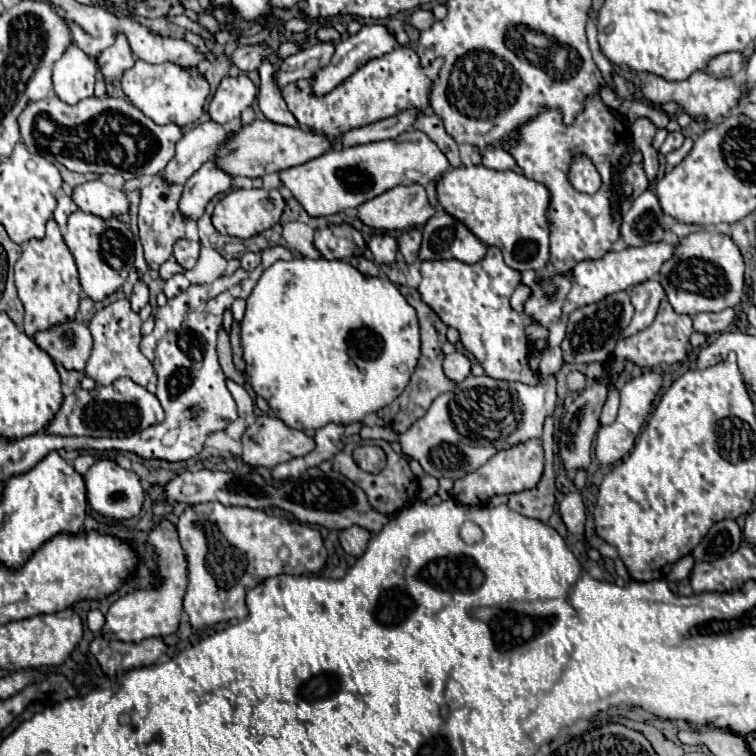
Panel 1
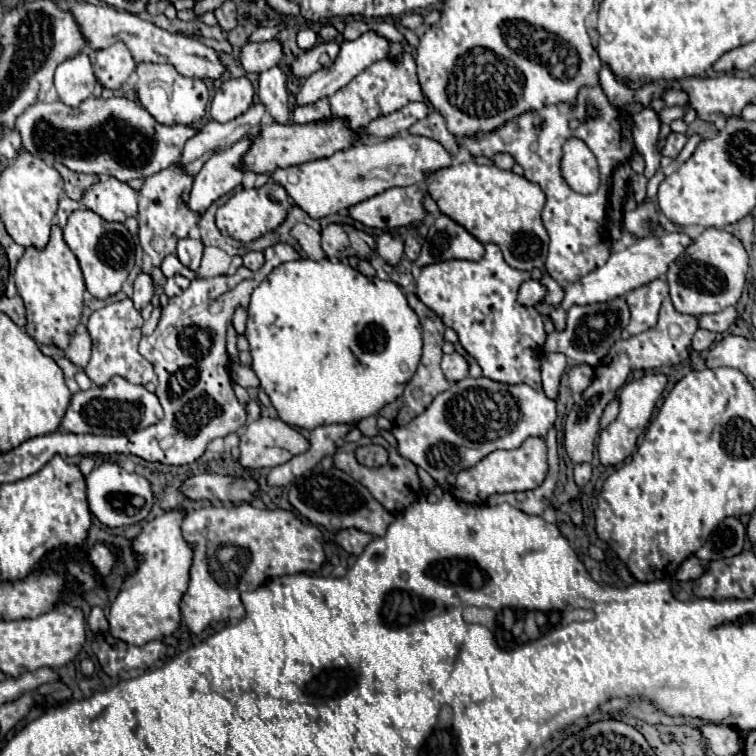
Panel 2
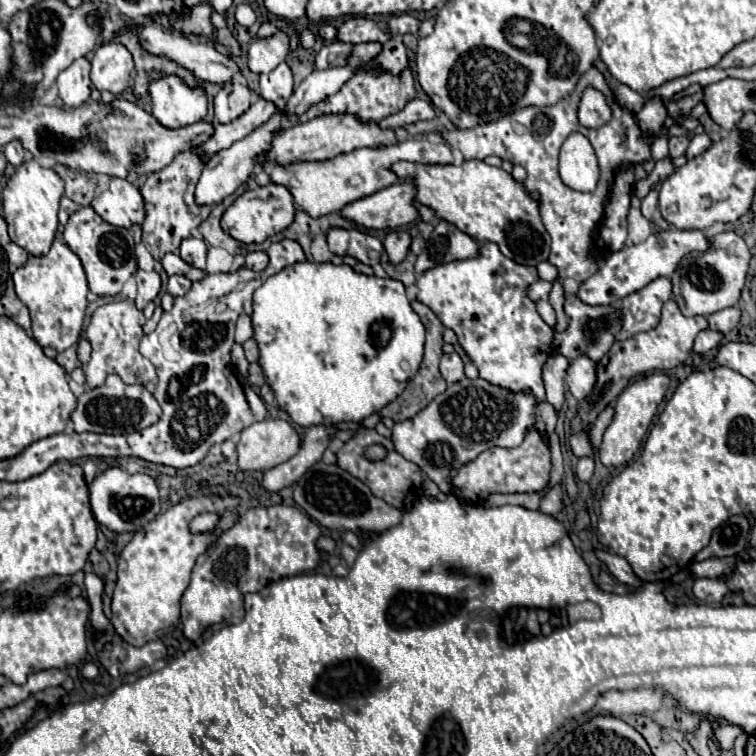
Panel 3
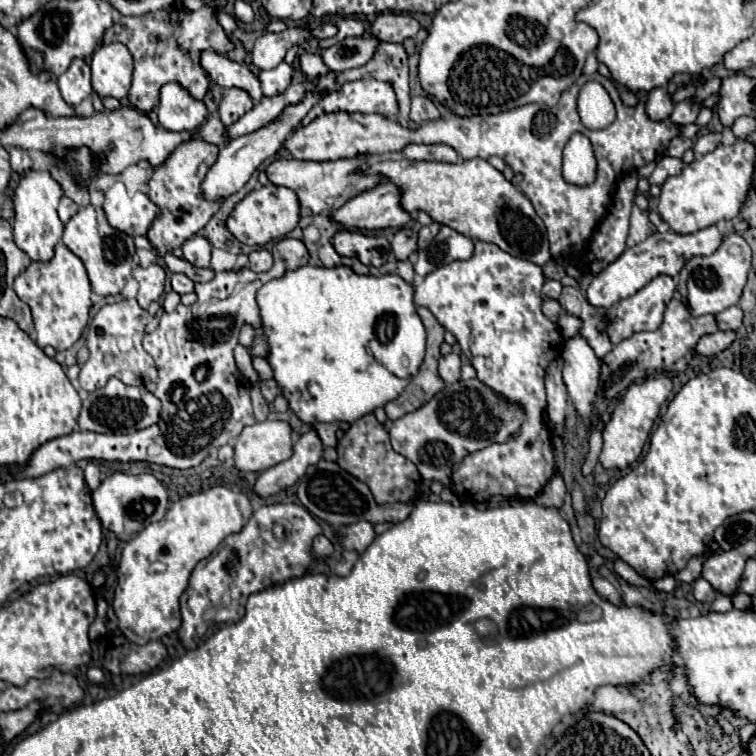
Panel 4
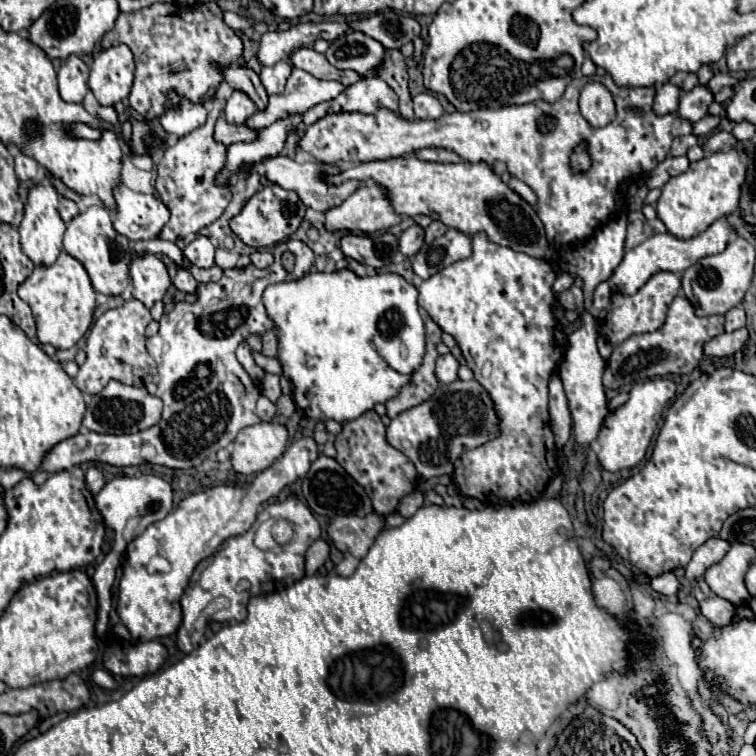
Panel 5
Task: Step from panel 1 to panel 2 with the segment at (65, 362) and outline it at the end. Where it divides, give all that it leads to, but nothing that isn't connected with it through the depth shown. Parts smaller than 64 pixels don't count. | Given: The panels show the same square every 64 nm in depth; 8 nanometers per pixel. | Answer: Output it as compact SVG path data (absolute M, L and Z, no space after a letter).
M76 332L74 338L72 338L72 342L70 342L70 346L68 346L66 350L58 350L56 346L42 346L42 352L48 354L48 356L52 356L52 358L56 358L56 356L66 356L66 358L70 358L76 366L84 368L84 366L88 364L88 360L90 360L90 346L92 346L92 344L90 344L88 332Z

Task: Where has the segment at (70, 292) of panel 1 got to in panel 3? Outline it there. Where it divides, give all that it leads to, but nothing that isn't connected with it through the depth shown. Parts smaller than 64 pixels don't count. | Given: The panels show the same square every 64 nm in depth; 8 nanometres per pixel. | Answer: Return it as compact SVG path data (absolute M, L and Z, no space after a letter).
M56 234L56 240L46 256L28 256L28 262L18 268L12 278L18 298L30 310L34 340L42 348L50 346L56 352L64 352L66 348L76 344L82 332L88 306L88 280L80 258L62 242L62 234Z

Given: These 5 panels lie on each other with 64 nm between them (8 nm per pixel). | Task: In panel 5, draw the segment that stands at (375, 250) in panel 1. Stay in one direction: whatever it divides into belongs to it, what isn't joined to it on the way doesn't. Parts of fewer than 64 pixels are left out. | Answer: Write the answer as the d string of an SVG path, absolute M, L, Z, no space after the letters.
M412 226L408 230L404 230L404 234L400 236L400 252L408 258L412 258L424 244L424 228L422 226Z

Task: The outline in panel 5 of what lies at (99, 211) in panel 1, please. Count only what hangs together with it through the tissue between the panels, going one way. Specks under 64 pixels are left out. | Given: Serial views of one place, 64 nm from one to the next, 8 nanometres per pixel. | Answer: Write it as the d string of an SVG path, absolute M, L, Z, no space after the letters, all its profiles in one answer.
M126 186L114 188L116 198L116 212L112 214L114 228L130 238L136 240L154 240L160 236L160 228L168 222L168 208L154 198L152 194L132 192Z

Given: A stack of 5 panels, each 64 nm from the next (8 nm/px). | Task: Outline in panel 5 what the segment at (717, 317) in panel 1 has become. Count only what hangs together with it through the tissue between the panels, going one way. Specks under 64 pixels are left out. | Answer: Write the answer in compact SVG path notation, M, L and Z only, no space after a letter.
M734 306L726 312L726 332L734 332L742 326L746 326L746 312L742 306Z

